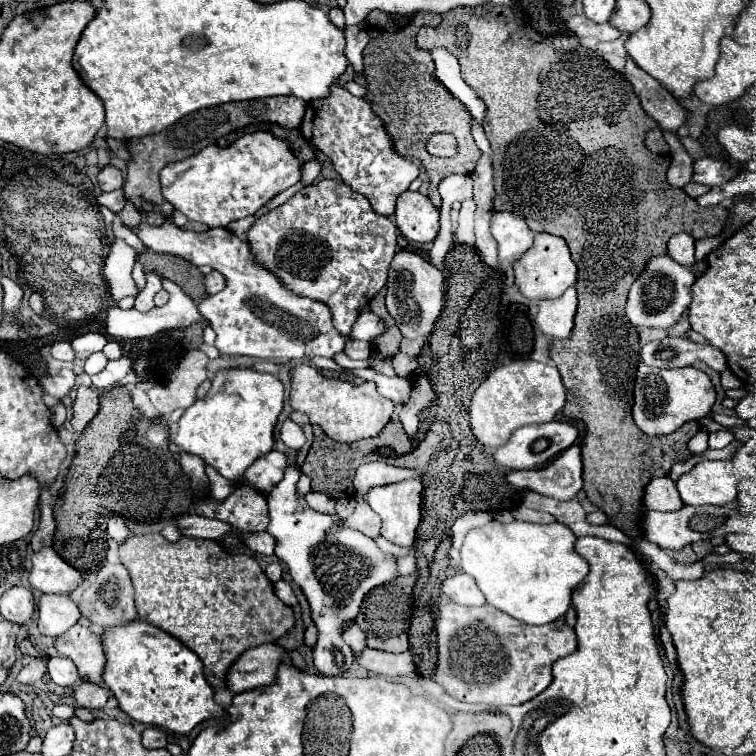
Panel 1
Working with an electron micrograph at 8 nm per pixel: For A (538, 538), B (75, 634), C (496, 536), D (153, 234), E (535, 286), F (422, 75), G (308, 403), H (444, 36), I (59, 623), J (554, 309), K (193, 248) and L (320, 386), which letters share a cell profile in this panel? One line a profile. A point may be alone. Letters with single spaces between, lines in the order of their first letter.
A C
B
D K
E
F
G L
H
I
J

